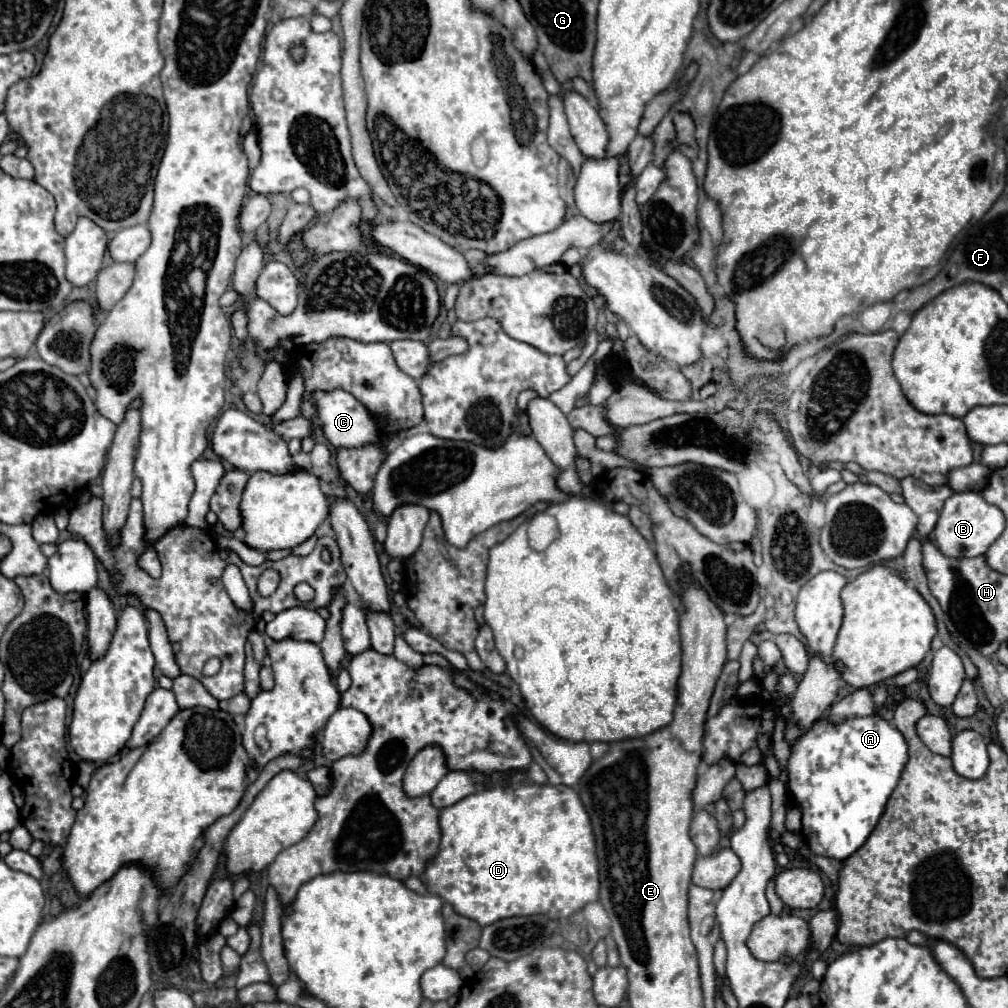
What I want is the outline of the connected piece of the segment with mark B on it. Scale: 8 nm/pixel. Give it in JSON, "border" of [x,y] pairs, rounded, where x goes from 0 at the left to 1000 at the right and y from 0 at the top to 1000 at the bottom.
{"border":[[[947,488],[939,498],[938,504],[934,506],[932,518],[928,522],[926,534],[930,544],[943,554],[967,554],[975,552],[977,546],[993,532],[997,524],[997,512],[995,508],[981,500],[971,488]]]}

